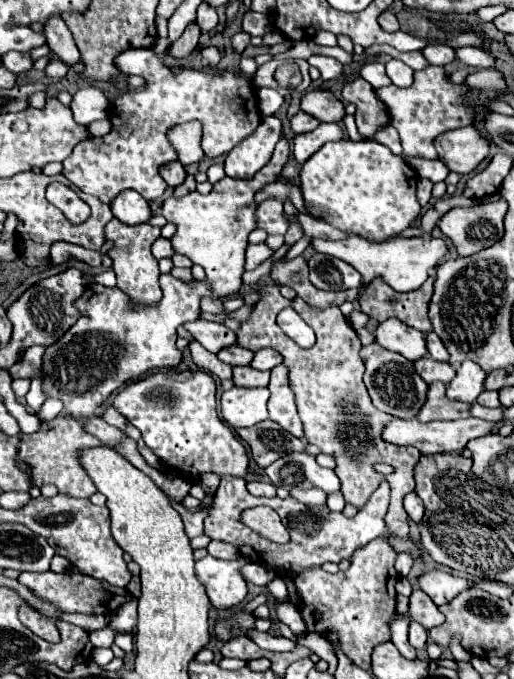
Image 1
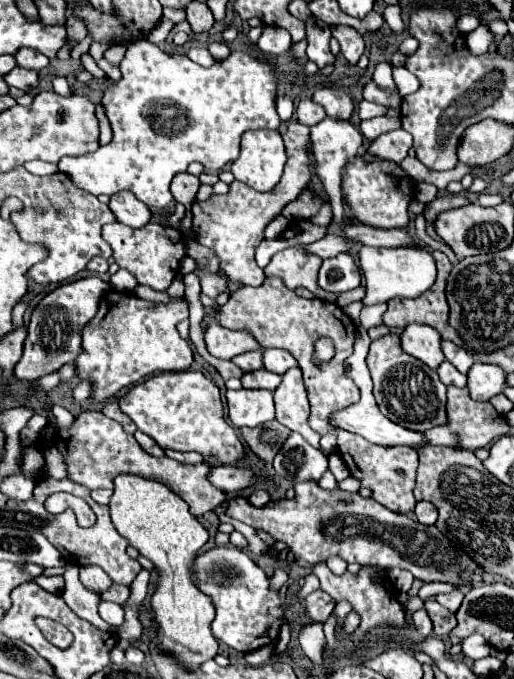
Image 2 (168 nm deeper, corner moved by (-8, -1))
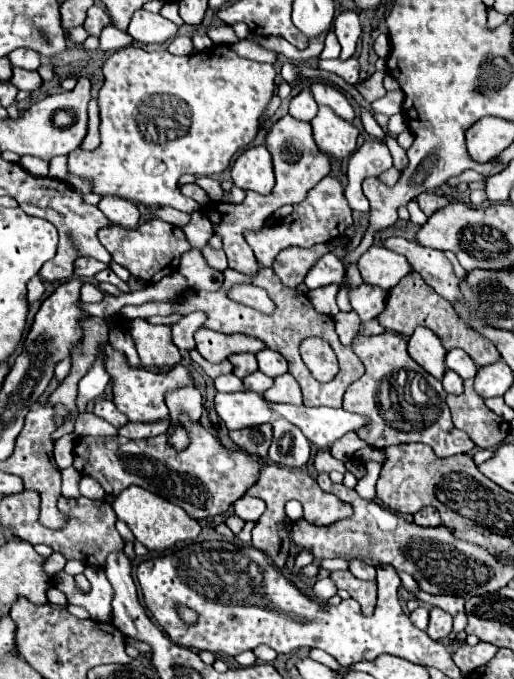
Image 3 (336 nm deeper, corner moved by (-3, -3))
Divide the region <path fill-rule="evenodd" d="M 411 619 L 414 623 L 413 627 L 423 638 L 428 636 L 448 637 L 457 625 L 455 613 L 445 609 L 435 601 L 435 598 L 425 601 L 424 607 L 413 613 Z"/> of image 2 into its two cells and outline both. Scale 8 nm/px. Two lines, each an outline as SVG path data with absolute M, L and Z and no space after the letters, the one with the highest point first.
M430 598L424 602L424 609L426 609L433 625L433 636L437 638L448 637L449 633L456 628L457 620L455 613L445 609L435 601L435 598Z
M424 607L413 613L411 619L414 623L413 627L416 628L416 631L418 631L420 636L423 638L433 636L432 620L430 620L430 617Z

